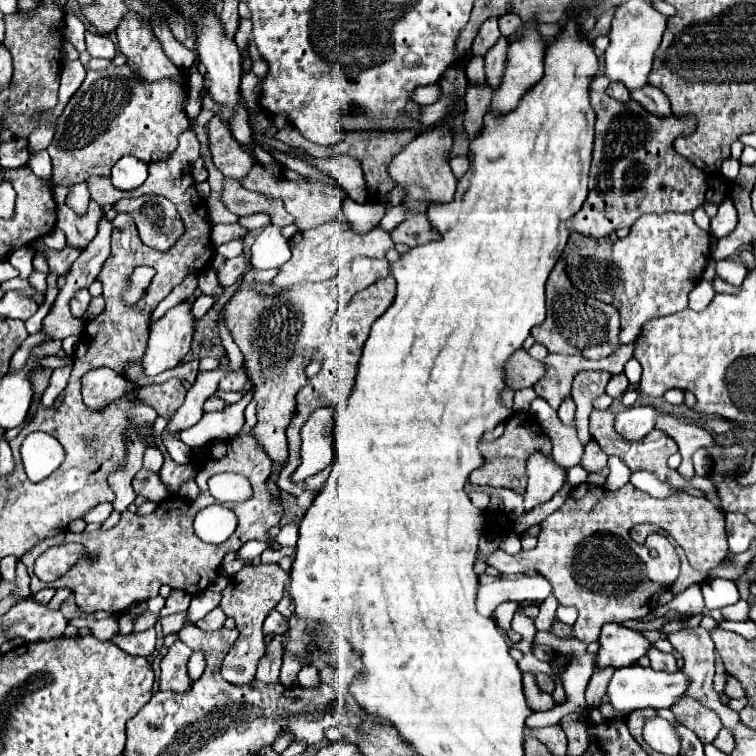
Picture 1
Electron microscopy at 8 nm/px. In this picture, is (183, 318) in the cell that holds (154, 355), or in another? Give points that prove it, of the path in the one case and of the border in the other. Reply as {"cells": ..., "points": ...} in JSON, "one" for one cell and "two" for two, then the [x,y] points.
{"cells":"one","points":[[171,336]]}

